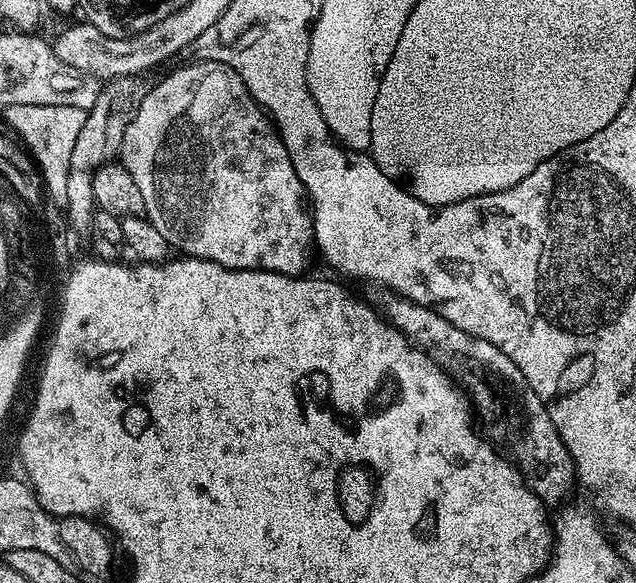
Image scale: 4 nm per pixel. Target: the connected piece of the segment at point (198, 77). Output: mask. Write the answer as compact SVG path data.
M212 60L194 63L169 73L160 84L159 81L152 83L149 94L141 102L137 114L125 130L121 163L129 170L129 174L133 174L133 182L137 182L137 187L141 190L143 212L153 222L153 226L157 226L167 245L174 251L176 248L179 251L176 253L183 256L205 258L226 268L260 268L278 272L281 276L298 276L306 269L303 267L307 264L307 251L313 248L313 221L303 183L297 178L295 163L289 158L281 137L269 127L269 120L263 109L249 94L247 83L233 69Z

